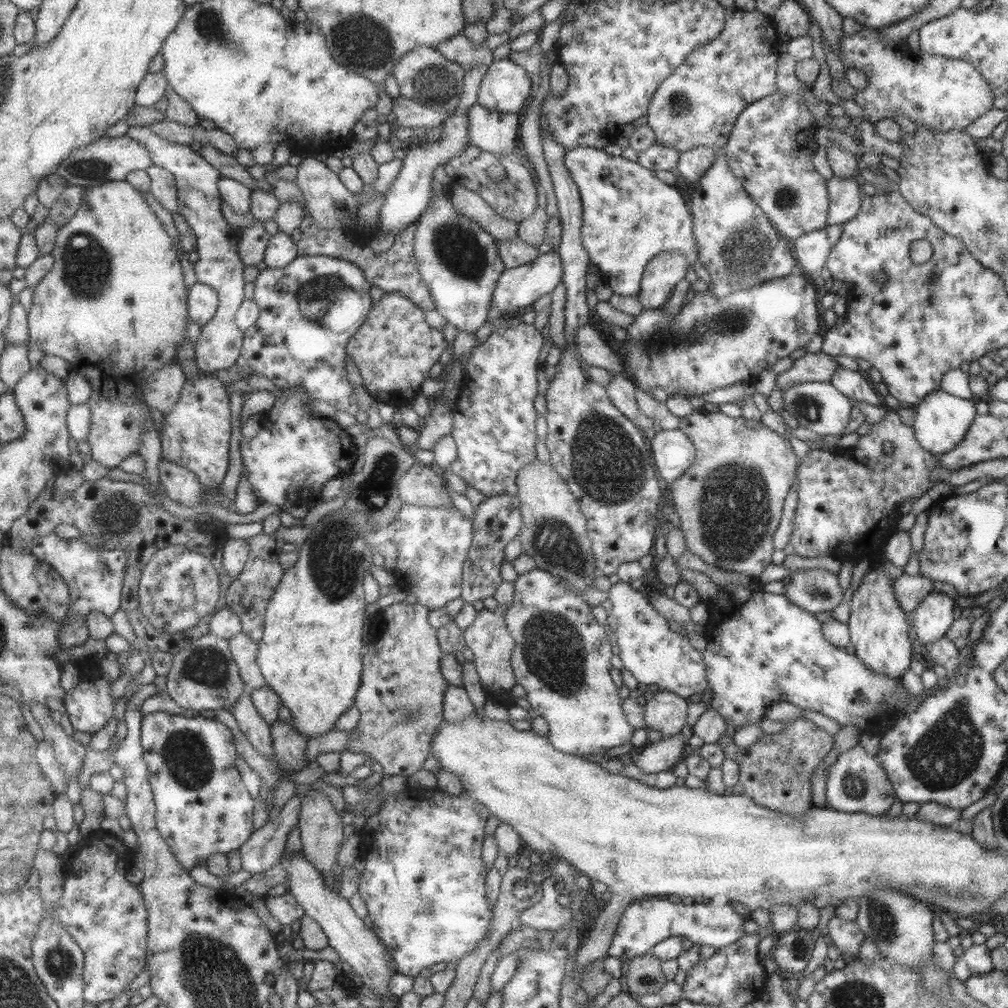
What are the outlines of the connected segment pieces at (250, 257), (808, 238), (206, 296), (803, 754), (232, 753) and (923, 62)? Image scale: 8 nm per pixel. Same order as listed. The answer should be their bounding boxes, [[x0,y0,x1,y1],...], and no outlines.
[[240,220,272,267],[790,228,831,277],[189,282,220,326],[717,717,834,817],[142,711,255,869],[839,27,993,133]]

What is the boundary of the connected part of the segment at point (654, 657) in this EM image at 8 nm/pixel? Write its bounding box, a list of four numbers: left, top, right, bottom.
[606,581,708,699]

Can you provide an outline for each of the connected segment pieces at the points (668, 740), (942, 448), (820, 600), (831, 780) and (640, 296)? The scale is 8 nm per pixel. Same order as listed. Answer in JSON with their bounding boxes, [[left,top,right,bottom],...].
[[634,734,685,774],[912,389,975,456],[780,569,844,614],[825,745,897,816],[635,250,688,309]]

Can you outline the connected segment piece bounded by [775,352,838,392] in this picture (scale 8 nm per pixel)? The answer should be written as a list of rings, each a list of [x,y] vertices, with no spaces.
[[[817,352],[805,353],[797,358],[789,370],[776,376],[775,387],[784,392],[795,384],[825,382],[829,383],[834,371],[838,368],[837,362],[830,355]]]

